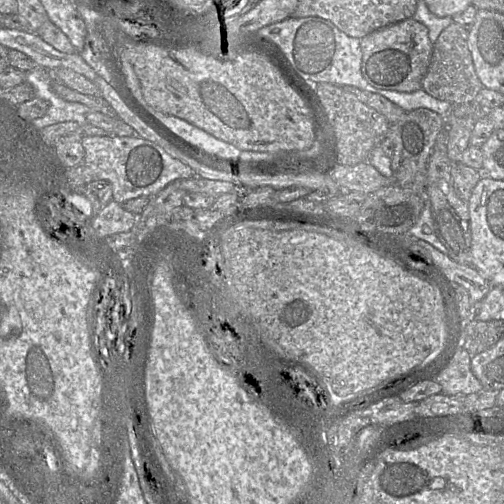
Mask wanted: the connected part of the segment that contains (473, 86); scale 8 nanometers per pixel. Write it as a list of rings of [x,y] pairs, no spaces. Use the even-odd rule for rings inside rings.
[[[453,22],[440,33],[433,44],[430,64],[422,80],[422,89],[438,100],[460,105],[472,103],[483,87],[475,72],[468,47],[468,31]]]

